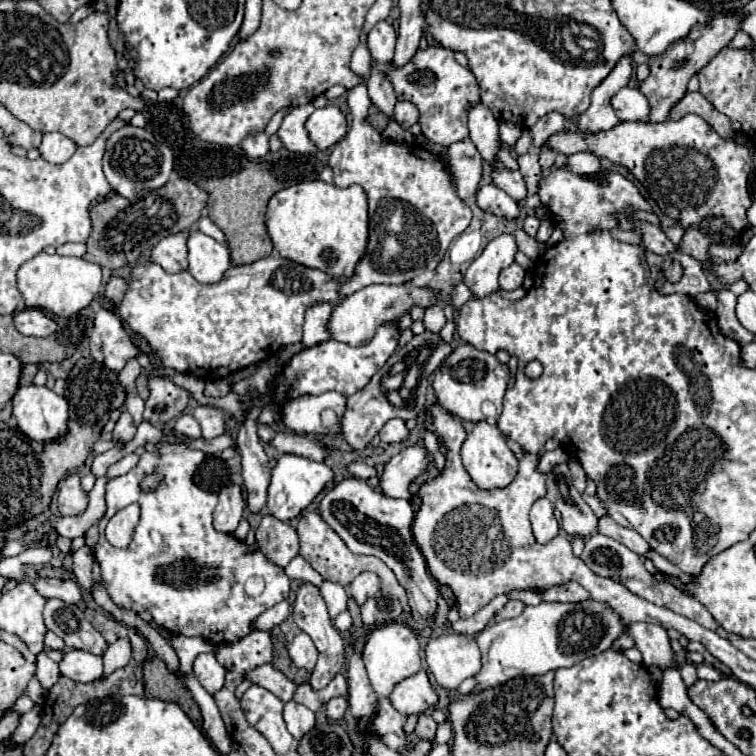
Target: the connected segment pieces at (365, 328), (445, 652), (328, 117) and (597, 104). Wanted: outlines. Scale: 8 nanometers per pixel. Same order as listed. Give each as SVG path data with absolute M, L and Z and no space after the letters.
M370 285L370 287L364 287L356 293L352 293L340 305L334 307L330 323L328 323L328 333L334 341L346 343L350 347L360 347L360 345L366 345L374 337L374 331L376 331L378 325L394 323L398 317L408 313L412 305L430 307L432 303L434 303L434 291L424 289L424 287Z
M460 633L442 635L426 645L426 663L432 671L432 675L436 677L436 681L444 689L458 689L458 685L464 679L474 677L480 671L480 651L478 651L476 641L468 635L460 635Z
M326 105L310 115L310 119L306 121L306 129L316 147L324 151L336 145L346 135L348 121L346 115L336 105Z
M622 59L618 67L592 91L592 105L576 119L574 131L582 135L594 135L600 131L610 131L620 125L620 119L610 107L612 95L622 89L632 75L632 59Z

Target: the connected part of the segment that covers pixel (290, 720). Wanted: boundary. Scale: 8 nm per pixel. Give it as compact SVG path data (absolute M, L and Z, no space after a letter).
M288 701L284 705L284 721L286 721L288 731L292 733L292 737L302 739L302 735L308 733L314 727L316 717L308 707L304 707L296 701Z

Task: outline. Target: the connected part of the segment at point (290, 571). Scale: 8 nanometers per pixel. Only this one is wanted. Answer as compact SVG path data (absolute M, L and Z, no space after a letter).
M300 555L284 569L286 571L286 575L290 577L290 579L304 579L304 581L308 581L308 583L312 583L312 585L316 585L316 587L320 587L322 585L322 575L318 575Z

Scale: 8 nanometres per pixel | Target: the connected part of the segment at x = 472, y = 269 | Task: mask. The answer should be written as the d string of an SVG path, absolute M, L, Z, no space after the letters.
M500 235L492 239L480 257L472 261L464 275L464 283L472 291L474 299L484 299L500 289L498 275L502 269L514 263L518 247L512 235Z

